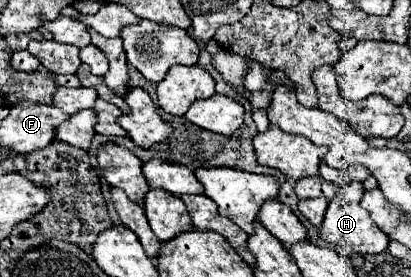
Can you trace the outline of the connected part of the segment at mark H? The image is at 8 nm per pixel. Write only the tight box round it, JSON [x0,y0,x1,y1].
[320,181,386,253]

